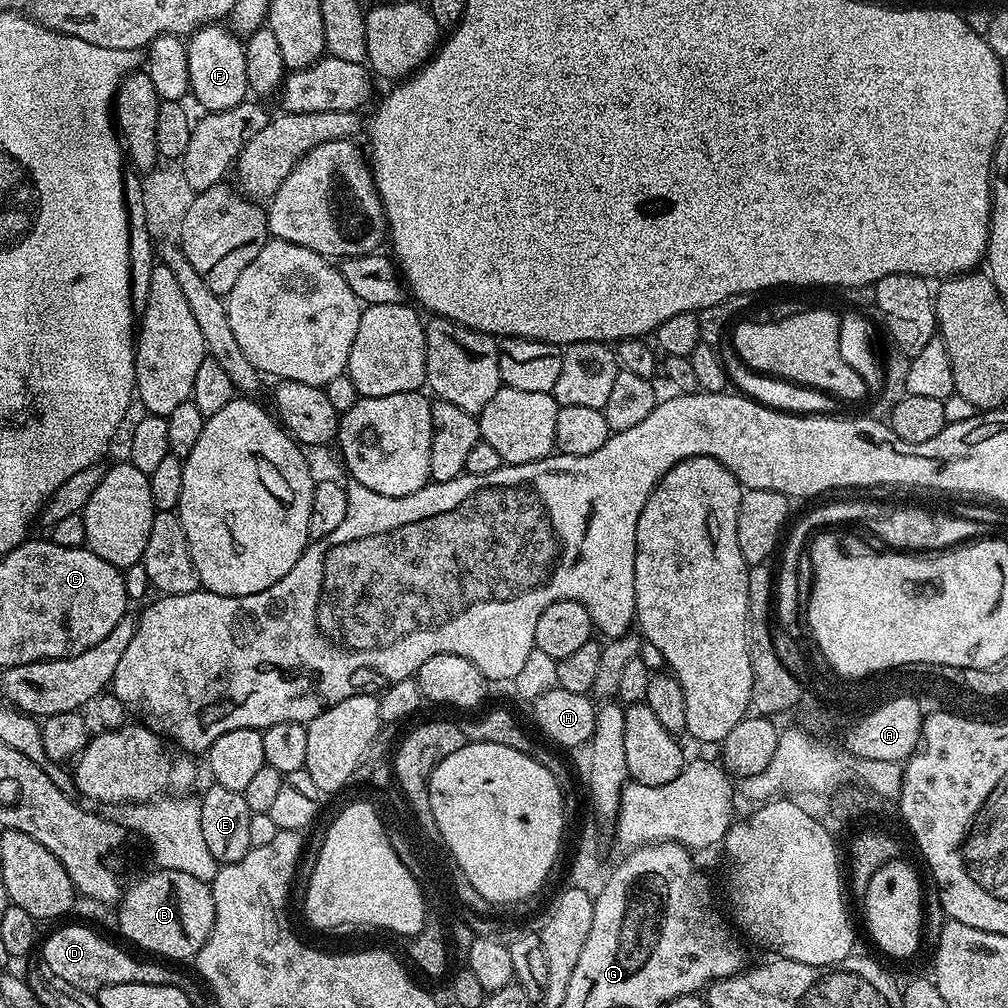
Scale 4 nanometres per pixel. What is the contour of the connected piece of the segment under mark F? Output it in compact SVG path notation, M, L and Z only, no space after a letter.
M209 22L196 29L186 40L190 66L190 96L201 104L204 112L230 110L250 96L246 82L246 54L241 37L233 34L227 27L220 27L224 26Z

